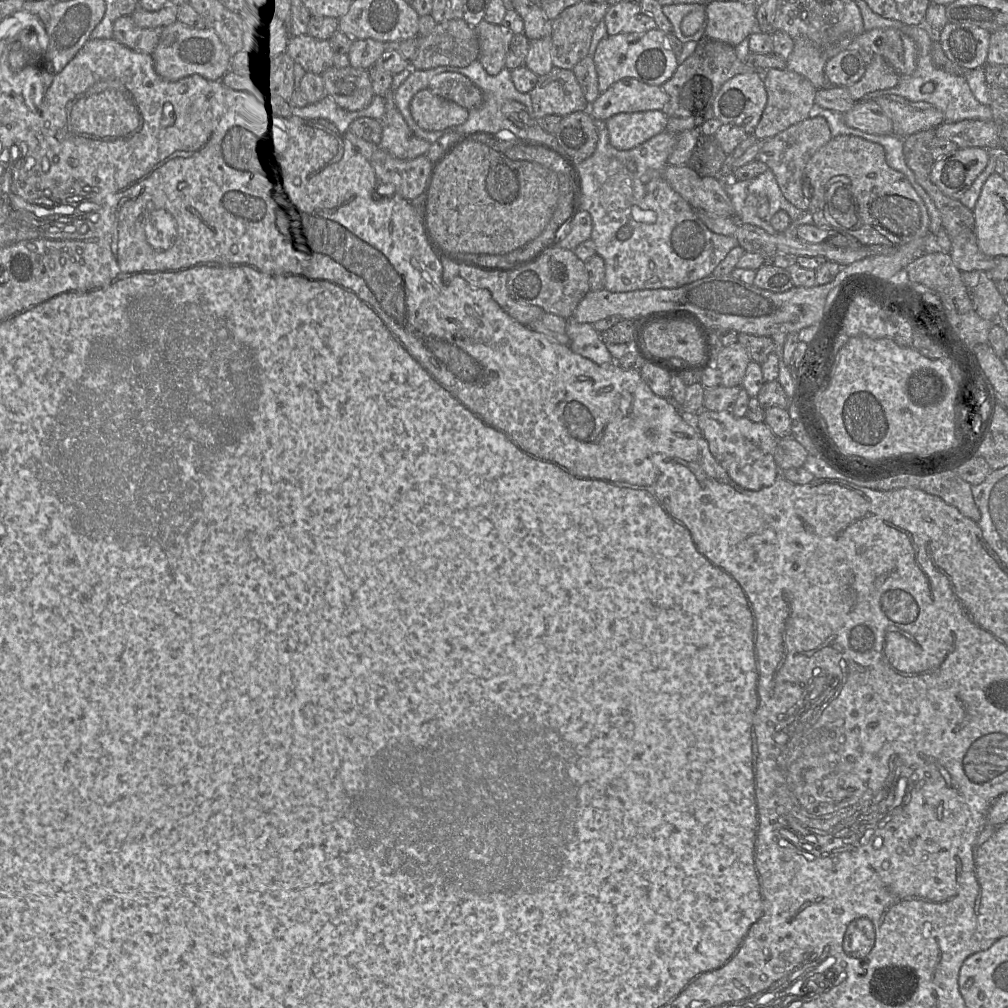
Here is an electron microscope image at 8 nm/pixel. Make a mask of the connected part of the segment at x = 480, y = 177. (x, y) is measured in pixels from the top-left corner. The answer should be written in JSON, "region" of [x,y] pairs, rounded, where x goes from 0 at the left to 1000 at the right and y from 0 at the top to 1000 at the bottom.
{"region":[[[463,139],[433,167],[427,187],[423,221],[438,247],[445,253],[503,252],[532,236],[552,206],[554,176],[547,168],[525,160],[509,160],[483,144]]]}

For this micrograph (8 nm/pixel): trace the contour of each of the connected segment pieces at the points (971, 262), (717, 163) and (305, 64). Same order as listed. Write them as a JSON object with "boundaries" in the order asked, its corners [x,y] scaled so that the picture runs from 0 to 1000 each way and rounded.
{"boundaries":[[[[955,228],[945,236],[941,252],[946,263],[953,270],[982,270],[987,265],[986,256],[972,249],[966,228]]],[[[694,135],[681,165],[696,176],[714,176],[721,153],[709,135]]],[[[305,33],[290,35],[283,49],[304,71],[318,74],[322,69],[331,65],[332,51],[326,40],[317,40]]]]}

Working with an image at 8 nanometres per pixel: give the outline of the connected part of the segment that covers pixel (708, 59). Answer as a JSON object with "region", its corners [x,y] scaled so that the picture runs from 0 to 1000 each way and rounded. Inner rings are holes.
{"region":[[[702,38],[691,43],[689,51],[657,83],[663,101],[656,109],[662,116],[697,116],[706,107],[708,98],[717,83],[731,73],[751,70],[732,59],[727,46]]]}

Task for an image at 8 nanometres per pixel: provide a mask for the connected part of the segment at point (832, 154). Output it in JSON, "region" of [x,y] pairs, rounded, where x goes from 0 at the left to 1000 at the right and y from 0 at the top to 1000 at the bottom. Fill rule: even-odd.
{"region":[[[848,135],[825,136],[801,161],[798,176],[797,191],[804,198],[802,210],[813,226],[842,233],[856,244],[892,245],[923,231],[918,201],[899,175],[881,165],[878,150],[870,142]]]}

